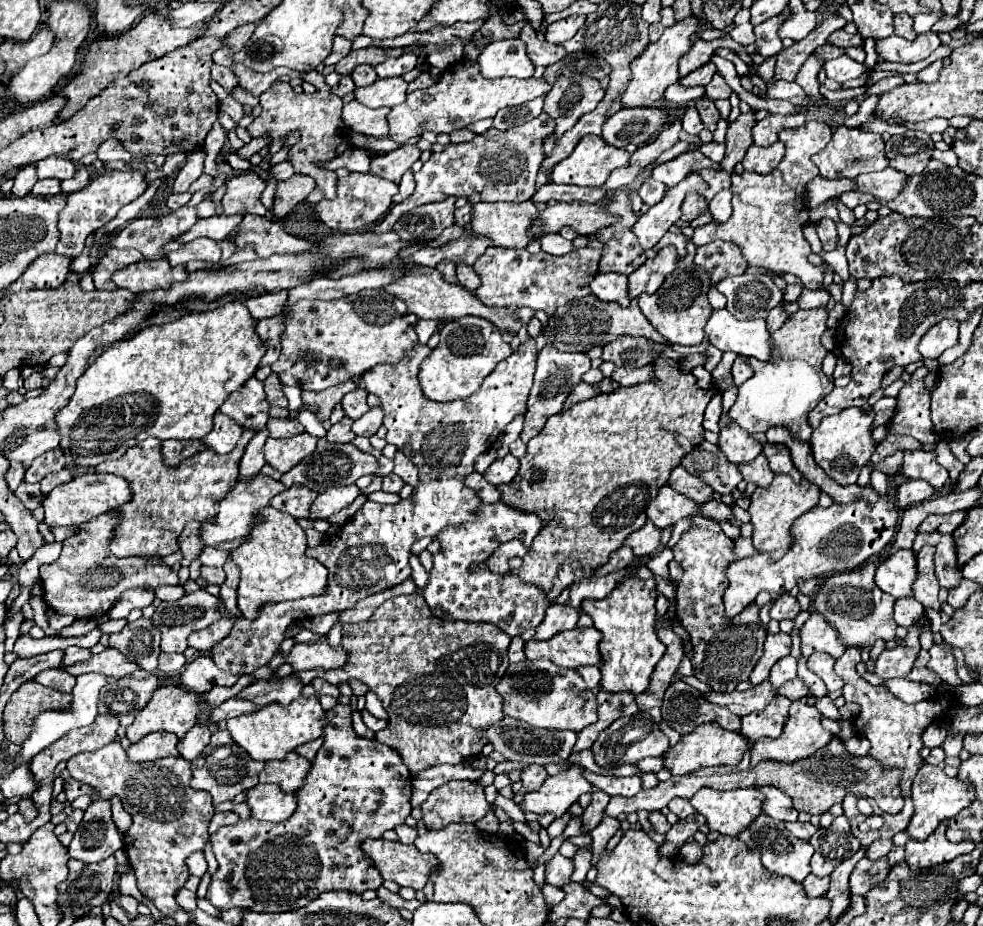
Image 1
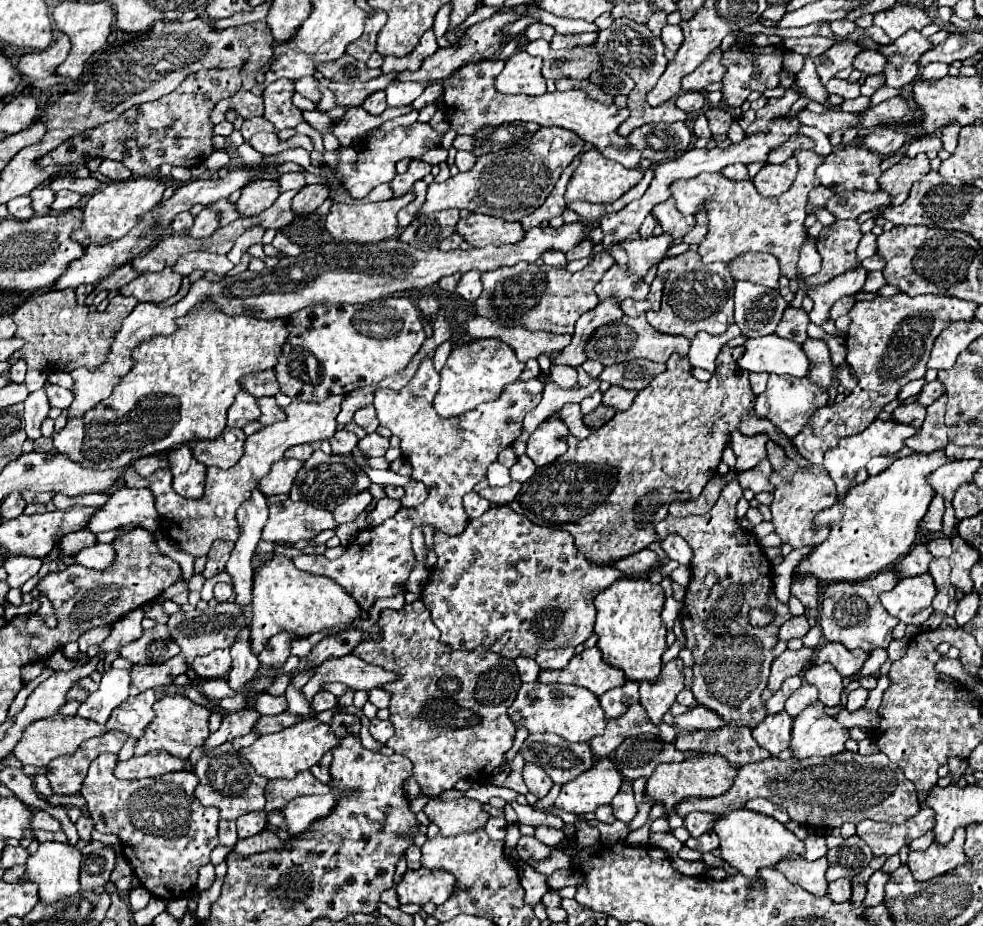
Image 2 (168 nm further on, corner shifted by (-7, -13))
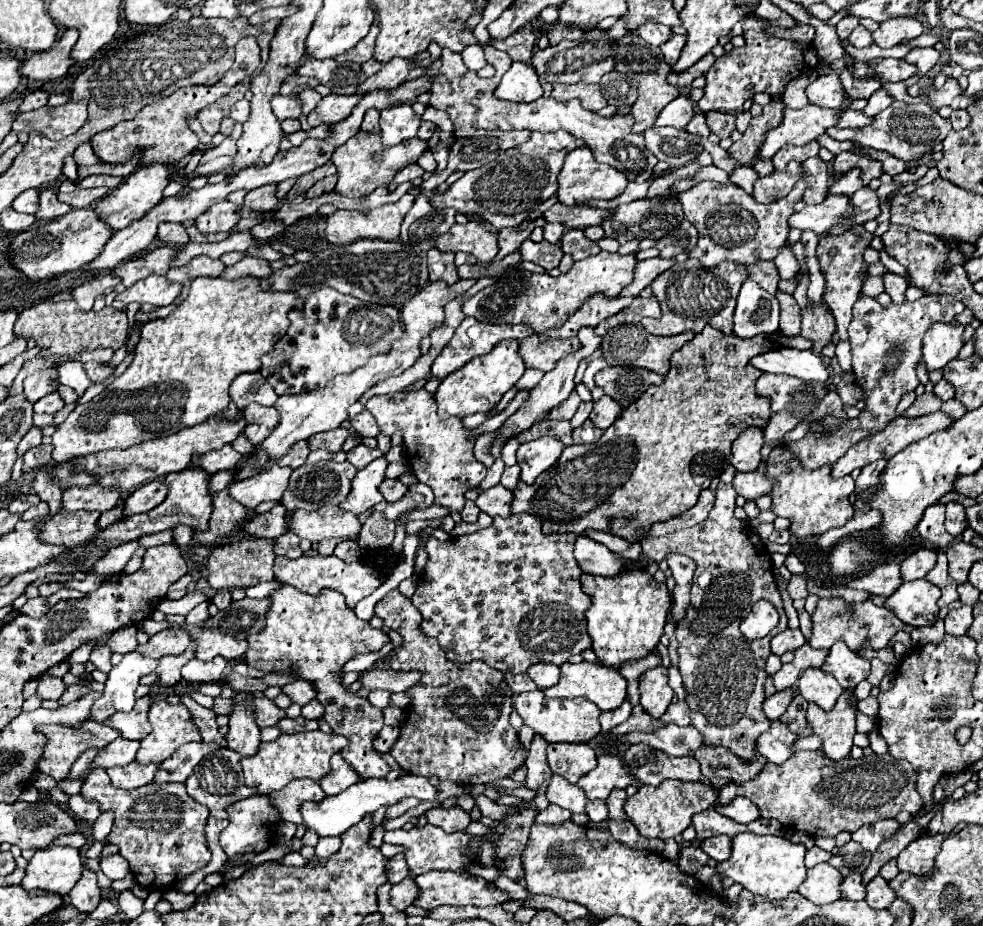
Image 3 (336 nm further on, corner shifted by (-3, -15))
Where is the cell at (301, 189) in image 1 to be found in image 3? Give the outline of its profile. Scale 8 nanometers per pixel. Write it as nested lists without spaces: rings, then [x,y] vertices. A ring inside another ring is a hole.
[[[336,176],[322,178],[322,180],[318,180],[318,182],[306,192],[306,198],[318,198],[318,196],[322,196],[322,194],[326,194],[326,192],[332,192],[334,186],[336,186]]]

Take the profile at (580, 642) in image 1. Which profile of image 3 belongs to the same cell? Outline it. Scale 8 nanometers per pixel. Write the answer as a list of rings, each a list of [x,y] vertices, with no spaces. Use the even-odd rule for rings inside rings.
[[[580,662],[562,664],[560,682],[546,688],[544,694],[550,698],[588,698],[602,710],[618,708],[626,698],[626,678],[604,664]]]

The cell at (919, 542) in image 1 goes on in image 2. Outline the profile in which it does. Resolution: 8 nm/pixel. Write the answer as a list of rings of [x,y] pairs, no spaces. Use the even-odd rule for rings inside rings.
[[[917,544],[899,564],[894,566],[894,570],[898,571],[902,578],[921,575],[928,572],[932,559],[926,544]]]

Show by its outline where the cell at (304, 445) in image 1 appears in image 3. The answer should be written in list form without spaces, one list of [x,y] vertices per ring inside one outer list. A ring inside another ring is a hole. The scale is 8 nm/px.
[[[274,464],[272,468],[268,468],[262,474],[256,474],[248,480],[240,480],[240,482],[232,484],[230,494],[234,500],[244,504],[248,510],[254,510],[264,500],[278,502],[280,496],[284,494],[290,474],[292,474],[292,468]]]

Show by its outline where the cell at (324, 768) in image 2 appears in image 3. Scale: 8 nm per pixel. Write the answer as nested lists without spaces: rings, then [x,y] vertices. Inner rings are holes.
[[[334,754],[330,760],[330,772],[326,776],[320,778],[320,788],[330,796],[336,792],[342,792],[344,788],[360,782],[360,778],[356,778],[356,772],[342,760],[340,754]]]

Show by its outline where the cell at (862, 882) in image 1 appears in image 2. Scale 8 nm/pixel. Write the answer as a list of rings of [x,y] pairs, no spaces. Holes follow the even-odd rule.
[[[882,870],[874,872],[870,876],[870,882],[868,882],[868,894],[864,898],[864,904],[866,906],[876,906],[880,902],[884,902],[884,886],[888,882],[888,874],[884,874]]]

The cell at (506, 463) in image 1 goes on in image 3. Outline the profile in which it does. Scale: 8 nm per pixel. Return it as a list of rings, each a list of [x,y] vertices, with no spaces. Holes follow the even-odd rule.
[[[498,484],[498,486],[492,486],[492,488],[484,490],[478,496],[476,506],[482,512],[490,514],[490,516],[502,516],[502,518],[506,518],[506,516],[510,516],[512,500],[514,500],[514,494],[508,488],[504,488],[504,486]]]

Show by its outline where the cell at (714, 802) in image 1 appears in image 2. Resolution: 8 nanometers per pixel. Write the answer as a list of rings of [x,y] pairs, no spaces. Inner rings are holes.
[[[734,810],[728,816],[722,816],[716,824],[714,824],[714,832],[720,836],[720,852],[722,852],[722,860],[728,862],[730,866],[734,866],[740,874],[756,880],[756,882],[764,882],[758,876],[760,868],[772,868],[782,860],[788,858],[804,858],[804,842],[798,840],[784,824],[776,822],[770,816],[764,814],[754,814],[748,810]]]

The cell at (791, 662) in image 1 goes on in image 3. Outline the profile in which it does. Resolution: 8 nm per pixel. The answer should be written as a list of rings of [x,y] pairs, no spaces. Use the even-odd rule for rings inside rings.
[[[792,688],[776,692],[774,696],[770,696],[770,698],[764,700],[764,714],[770,720],[778,720],[786,712],[786,708],[788,708],[788,704],[790,704],[792,698],[794,698],[794,690]]]

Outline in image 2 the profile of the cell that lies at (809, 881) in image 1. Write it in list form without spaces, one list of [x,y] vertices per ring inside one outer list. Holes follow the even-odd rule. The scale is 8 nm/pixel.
[[[840,878],[840,880],[830,882],[828,898],[832,898],[834,902],[846,902],[850,896],[852,896],[852,880]]]

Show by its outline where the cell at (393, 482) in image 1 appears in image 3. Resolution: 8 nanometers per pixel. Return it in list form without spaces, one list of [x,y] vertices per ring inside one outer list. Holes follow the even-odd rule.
[[[386,478],[382,484],[380,484],[380,492],[382,492],[382,496],[384,496],[384,500],[386,502],[396,502],[396,500],[400,500],[404,494],[406,494],[406,486],[400,482],[400,480],[390,480],[390,478]]]

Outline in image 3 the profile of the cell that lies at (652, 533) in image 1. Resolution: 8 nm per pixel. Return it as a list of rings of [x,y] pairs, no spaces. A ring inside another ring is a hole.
[[[578,536],[574,556],[588,574],[618,576],[620,572],[628,570],[628,562],[618,552],[612,552],[610,548],[588,536]]]

